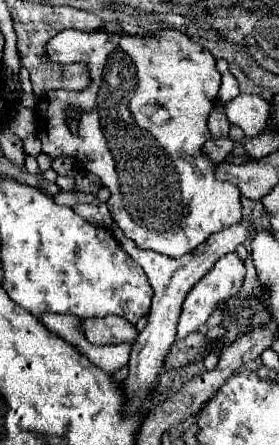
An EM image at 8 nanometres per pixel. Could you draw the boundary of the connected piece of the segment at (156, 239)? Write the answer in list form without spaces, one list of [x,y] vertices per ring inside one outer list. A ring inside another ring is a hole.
[[[62,30],[60,34],[56,34],[48,46],[46,46],[46,52],[48,52],[48,58],[52,62],[58,62],[58,64],[84,64],[90,72],[90,84],[84,88],[84,90],[50,90],[44,98],[38,100],[36,104],[36,132],[38,132],[38,138],[42,142],[42,152],[52,156],[52,158],[58,158],[58,156],[74,156],[76,164],[82,168],[82,170],[88,170],[96,176],[100,176],[102,184],[106,188],[110,188],[112,196],[110,200],[106,202],[110,212],[112,212],[112,218],[114,222],[124,230],[124,234],[134,240],[140,248],[144,250],[154,250],[154,252],[160,252],[160,254],[166,254],[170,258],[180,258],[188,252],[192,252],[198,244],[202,244],[210,234],[216,234],[236,222],[240,222],[242,218],[242,204],[240,204],[240,190],[230,184],[230,182],[220,182],[214,178],[214,164],[202,156],[200,148],[202,144],[210,138],[210,132],[208,132],[208,126],[206,126],[206,120],[208,120],[208,114],[210,110],[214,108],[214,102],[216,102],[216,94],[220,90],[220,72],[216,70],[216,60],[214,56],[202,48],[200,44],[192,42],[186,34],[178,32],[178,30],[156,30],[154,34],[150,36],[130,36],[130,34],[106,34],[102,30],[96,30],[96,32],[80,32],[80,30]],[[70,110],[76,110],[80,114],[78,118],[78,132],[74,134],[70,130],[70,120],[66,118],[66,114]]]

